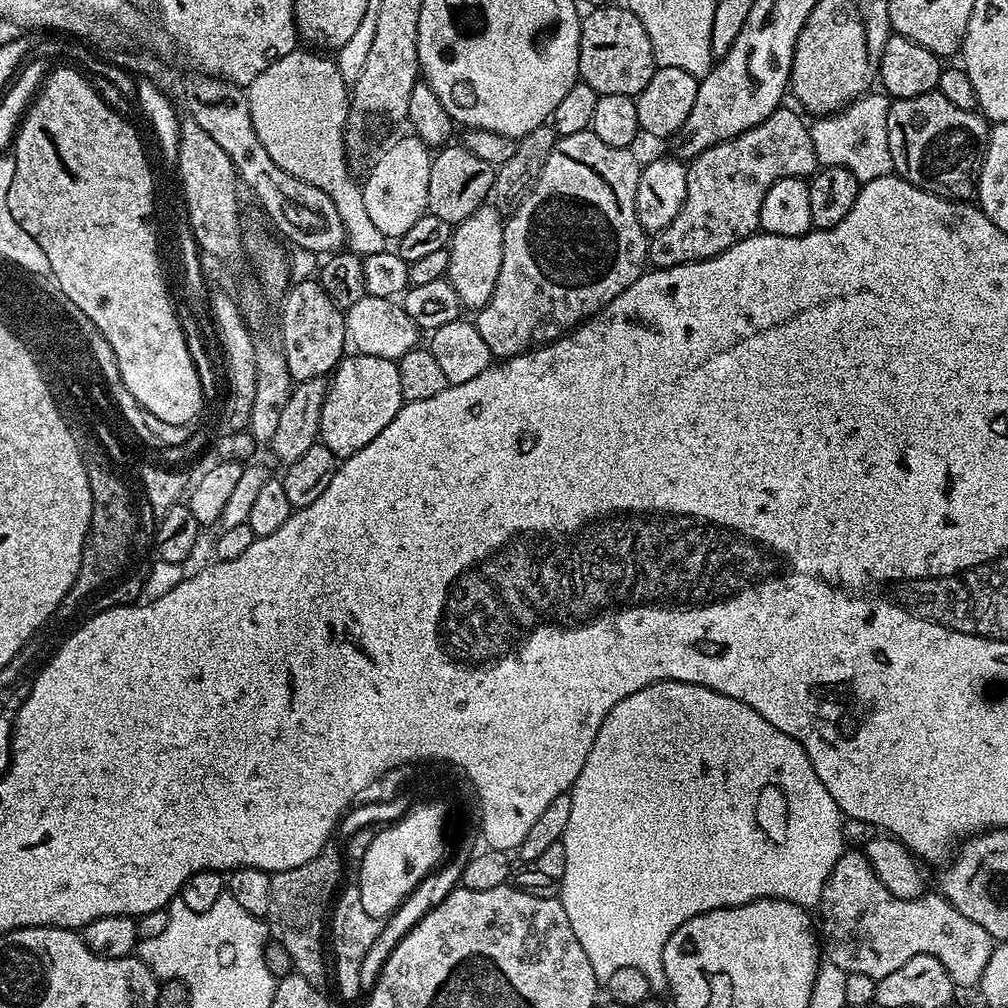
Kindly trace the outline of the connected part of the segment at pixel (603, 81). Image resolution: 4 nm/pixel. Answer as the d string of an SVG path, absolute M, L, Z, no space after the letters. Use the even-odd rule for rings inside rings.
M627 6L596 8L581 19L578 66L580 80L601 96L626 94L633 98L646 90L646 82L650 82L658 67L649 35Z

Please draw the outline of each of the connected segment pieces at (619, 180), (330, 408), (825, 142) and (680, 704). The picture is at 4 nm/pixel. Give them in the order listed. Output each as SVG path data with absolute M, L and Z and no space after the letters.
M591 130L559 137L550 150L550 158L546 158L546 166L542 166L540 176L536 179L536 184L532 187L532 193L524 199L522 206L518 206L516 212L511 213L504 220L504 241L502 242L502 270L498 270L498 282L494 286L494 294L486 308L479 309L475 313L474 323L478 334L482 334L482 339L486 341L486 346L490 346L493 357L507 358L509 356L520 356L534 348L539 348L542 344L551 344L553 340L559 340L561 336L571 333L572 329L583 325L589 318L595 317L596 313L603 312L604 307L622 290L635 288L648 264L648 242L649 233L642 230L642 226L636 217L634 210L634 194L638 190L638 178L642 167L641 161L636 161L635 151L627 148L615 148L606 146L602 138L598 138Z
M345 355L336 365L326 384L320 411L319 443L325 444L337 458L353 456L362 446L374 442L398 414L406 402L402 398L402 382L398 382L398 363L386 358Z
M869 90L840 111L833 112L830 116L819 117L815 121L816 125L813 123L810 128L817 161L829 168L842 166L854 173L861 182L889 175L892 172L890 142L886 138L886 118L888 117L889 103L889 97L883 91Z
M677 680L651 684L630 694L630 698L622 698L622 702L606 714L602 726L598 726L598 738L594 738L594 746L590 746L590 754L586 754L582 774L578 774L572 783L570 822L566 825L562 841L566 850L566 874L562 885L566 918L572 920L574 934L580 937L582 950L586 950L590 966L596 968L597 977L607 978L614 974L614 970L622 970L622 966L634 966L642 970L654 994L665 993L668 979L660 954L665 952L666 942L670 942L674 930L690 918L755 900L789 900L803 908L815 909L838 858L846 851L844 824L845 817L834 798L830 798L826 786L822 786L822 778L814 774L814 766L810 766L810 758L803 746L794 742L790 734L782 734L778 726L770 726L758 710L750 710L746 702L738 702L738 698L718 694L706 686Z

